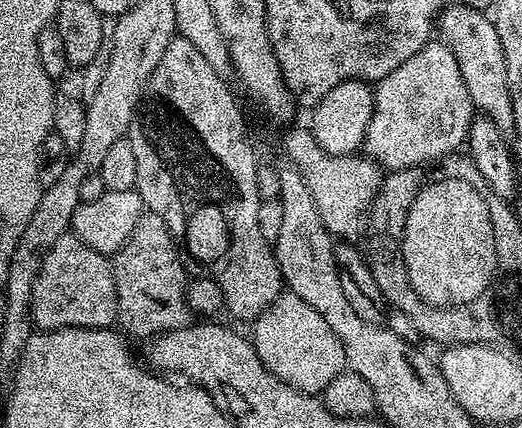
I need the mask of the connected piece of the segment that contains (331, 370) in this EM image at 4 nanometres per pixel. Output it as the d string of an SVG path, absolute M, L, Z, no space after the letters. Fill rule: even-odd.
M282 293L255 319L253 327L256 328L250 334L250 342L262 365L307 395L319 396L326 385L348 367L342 341L338 341L334 329L330 329L330 325L326 325L326 321L302 301L302 297Z

